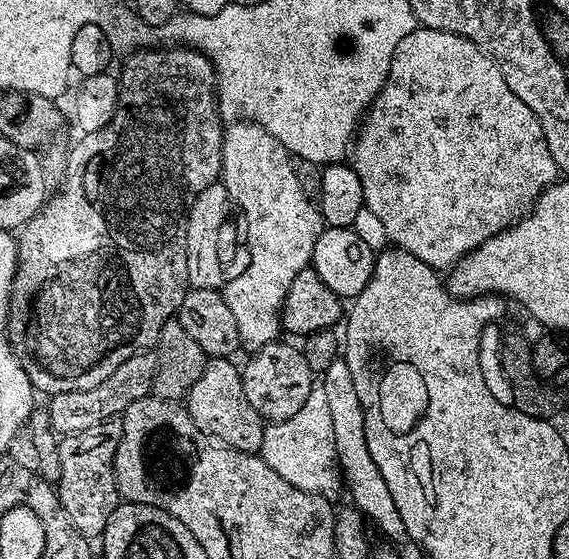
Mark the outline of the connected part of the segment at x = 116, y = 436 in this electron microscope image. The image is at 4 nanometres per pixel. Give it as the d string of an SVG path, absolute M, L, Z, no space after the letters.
M110 420L95 424L95 428L87 428L84 432L66 434L57 444L61 465L61 479L55 484L57 495L63 504L63 512L71 516L71 524L75 524L81 535L90 540L104 535L111 512L115 512L122 501L113 467L120 439L120 421Z

